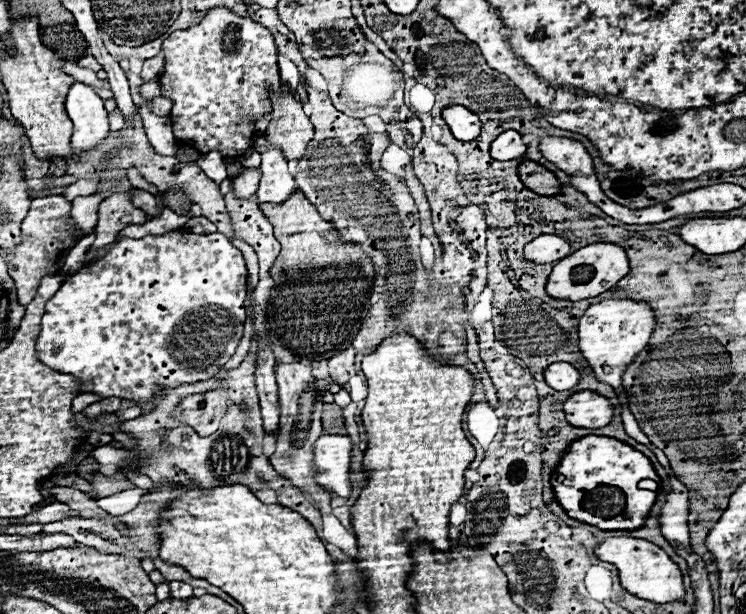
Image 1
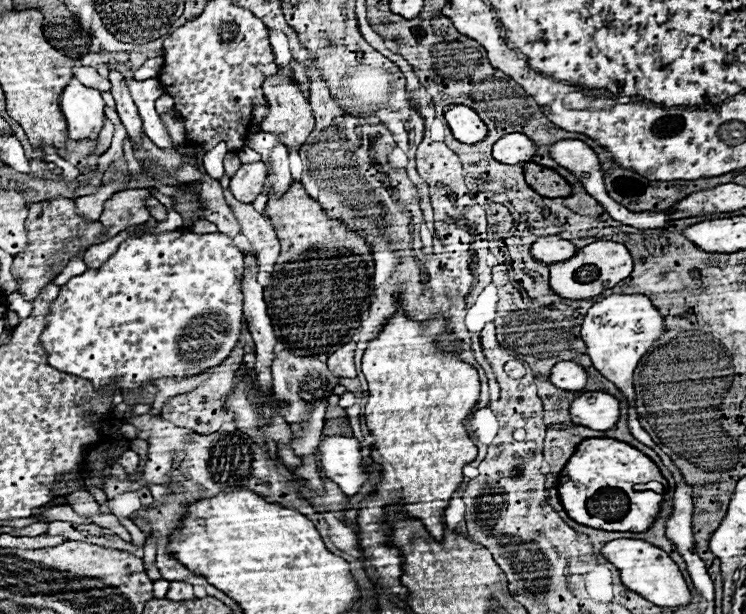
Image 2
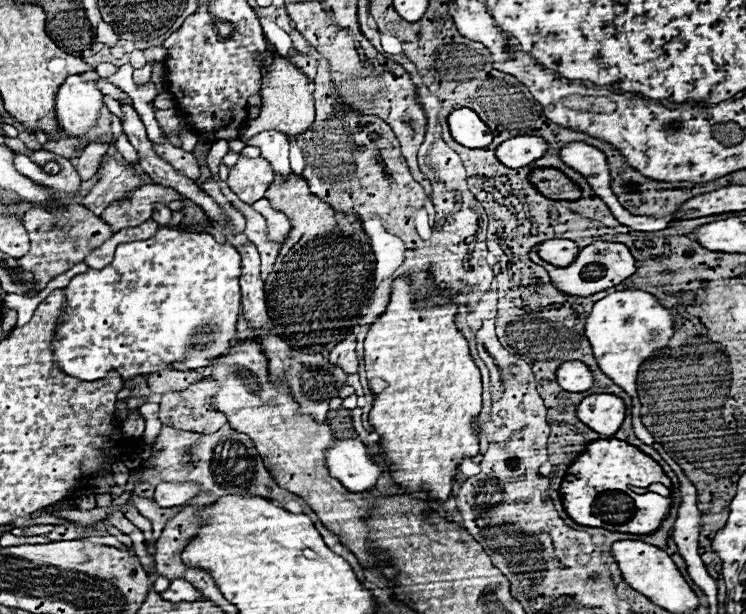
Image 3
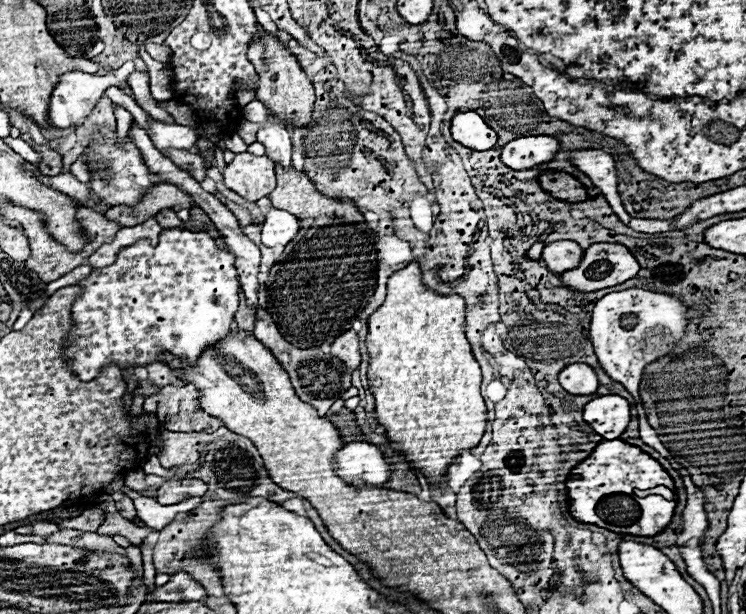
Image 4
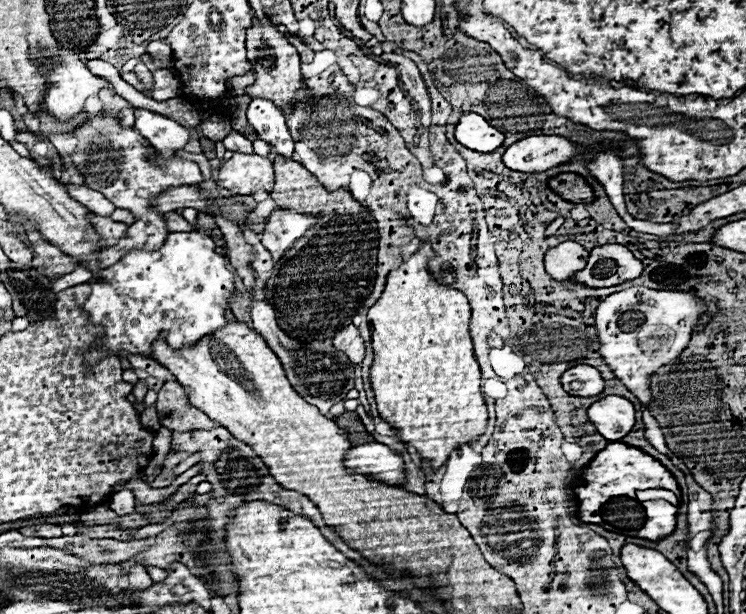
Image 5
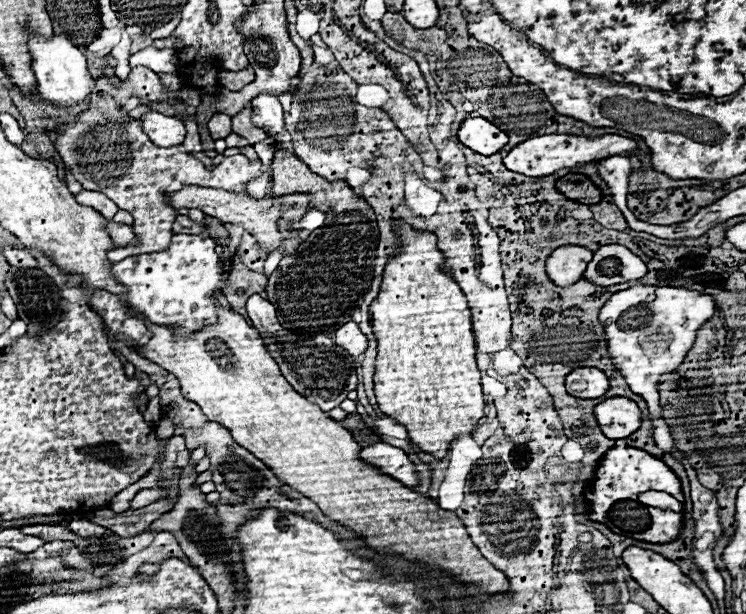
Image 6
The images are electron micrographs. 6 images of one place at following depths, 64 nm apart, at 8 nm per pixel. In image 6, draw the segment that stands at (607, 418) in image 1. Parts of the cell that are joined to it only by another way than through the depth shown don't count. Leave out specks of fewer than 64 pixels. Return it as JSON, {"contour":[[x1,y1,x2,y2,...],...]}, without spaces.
{"contour":[[624,396,606,398,594,408,594,414,602,432,612,440,634,434,642,422,642,412,638,404]]}

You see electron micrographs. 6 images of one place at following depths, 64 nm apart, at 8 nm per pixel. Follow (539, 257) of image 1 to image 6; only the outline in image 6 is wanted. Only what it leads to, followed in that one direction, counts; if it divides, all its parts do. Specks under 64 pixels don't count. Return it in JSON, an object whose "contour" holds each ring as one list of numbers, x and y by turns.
{"contour":[[566,246,552,252,546,262,546,272,556,286,570,286,584,278,588,262,592,260,592,252,586,248]]}

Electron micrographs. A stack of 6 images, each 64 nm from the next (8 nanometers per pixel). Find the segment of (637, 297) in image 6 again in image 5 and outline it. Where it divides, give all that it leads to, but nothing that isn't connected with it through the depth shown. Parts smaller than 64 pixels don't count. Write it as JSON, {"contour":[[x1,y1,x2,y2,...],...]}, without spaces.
{"contour":[[632,286,628,290,610,294,600,302,596,310,600,354,614,376,620,378,632,394,636,394,638,398,652,398,650,376,660,366,678,362,678,356,688,346,692,328,702,314,706,314,706,302,692,292]]}

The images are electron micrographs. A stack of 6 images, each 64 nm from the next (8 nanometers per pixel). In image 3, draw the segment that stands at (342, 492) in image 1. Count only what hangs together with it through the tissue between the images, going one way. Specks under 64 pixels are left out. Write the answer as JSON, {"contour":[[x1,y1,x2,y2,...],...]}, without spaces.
{"contour":[[336,440,326,460,330,474,342,480,342,486,350,488,350,492,364,492,382,476,382,466,360,440]]}

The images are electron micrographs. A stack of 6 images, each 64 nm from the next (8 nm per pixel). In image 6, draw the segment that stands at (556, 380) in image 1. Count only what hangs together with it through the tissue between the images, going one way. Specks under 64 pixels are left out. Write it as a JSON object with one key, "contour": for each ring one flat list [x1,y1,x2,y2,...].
{"contour":[[578,368,566,376,566,390,576,398,600,398,608,388,608,378,598,368]]}

